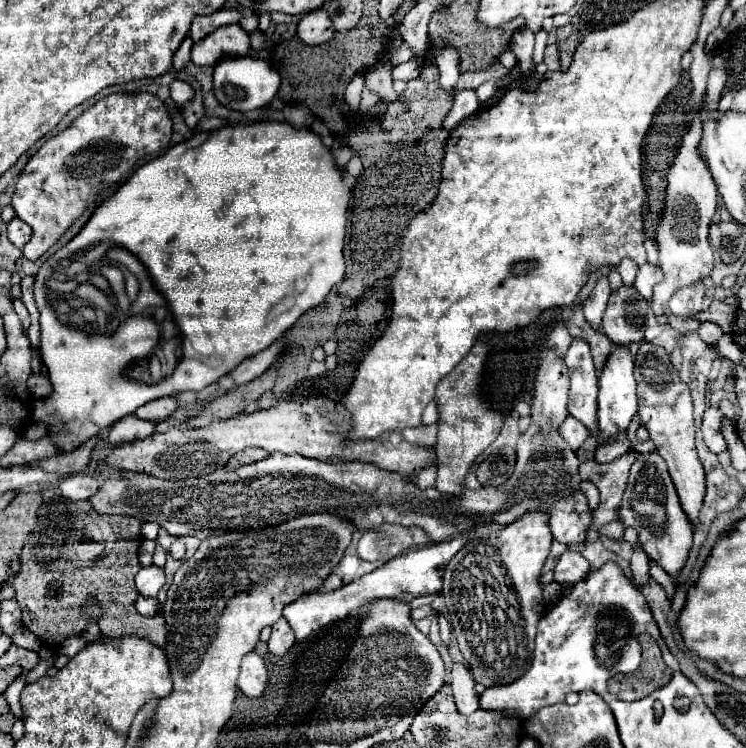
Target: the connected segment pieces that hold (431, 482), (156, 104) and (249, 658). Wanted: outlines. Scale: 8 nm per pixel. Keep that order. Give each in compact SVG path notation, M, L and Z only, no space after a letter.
M431 463L417 476L416 483L421 489L433 487L435 486L436 476L437 476L437 463Z
M120 93L102 97L70 127L50 137L26 163L12 197L16 215L34 231L22 255L28 261L42 257L106 187L118 183L142 157L164 151L170 135L172 119L164 101L150 93Z
M248 653L242 659L242 669L238 677L238 687L246 697L260 697L268 681L268 671L264 659L258 653Z

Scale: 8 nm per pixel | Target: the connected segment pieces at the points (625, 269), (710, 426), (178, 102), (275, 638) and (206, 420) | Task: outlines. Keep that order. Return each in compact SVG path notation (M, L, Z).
M622 261L622 265L618 267L618 273L622 275L624 285L634 285L634 277L636 277L638 265L634 265L632 261Z
M708 407L704 411L704 421L702 421L702 433L706 439L706 445L712 449L712 453L722 453L726 451L726 441L722 437L722 411L718 407Z
M175 79L170 84L170 97L177 107L184 106L194 96L194 90L189 83Z
M280 617L272 625L272 635L270 635L270 641L268 641L270 653L276 655L276 657L284 657L284 655L288 655L290 647L294 645L294 641L296 641L296 637L294 637L292 627L288 625L288 621L284 617Z
M268 369L262 377L236 387L234 391L210 401L200 415L192 417L188 421L188 429L198 429L198 427L206 427L212 421L224 421L224 419L232 419L236 415L240 415L246 405L250 405L252 401L258 401L266 391L270 391L274 387L276 381L276 369Z

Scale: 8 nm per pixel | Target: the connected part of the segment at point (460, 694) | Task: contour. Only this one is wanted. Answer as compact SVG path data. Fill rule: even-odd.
M454 665L452 667L452 693L454 693L454 701L456 707L462 715L470 715L472 711L476 711L478 705L478 697L474 693L474 681L470 677L470 671L466 665Z

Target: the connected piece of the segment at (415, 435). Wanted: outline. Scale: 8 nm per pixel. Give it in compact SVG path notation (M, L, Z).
M426 425L422 429L404 429L402 431L404 439L410 443L424 443L424 445L434 445L436 443L436 425Z

